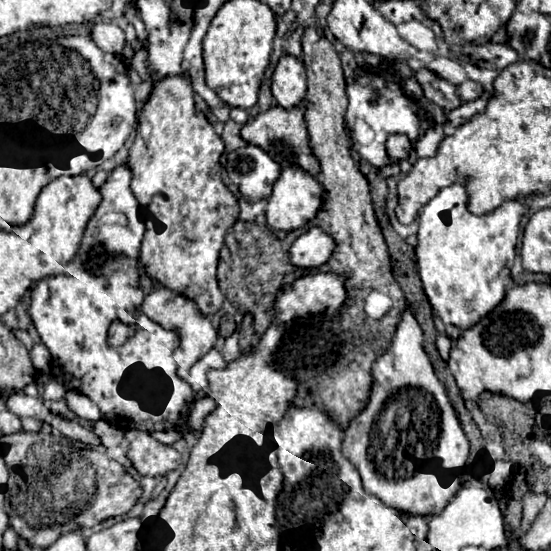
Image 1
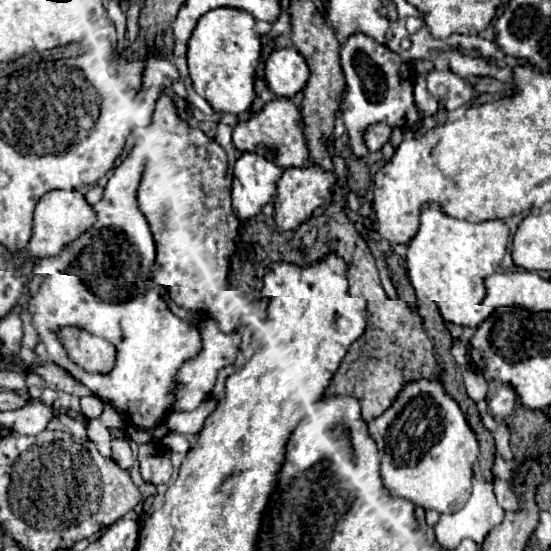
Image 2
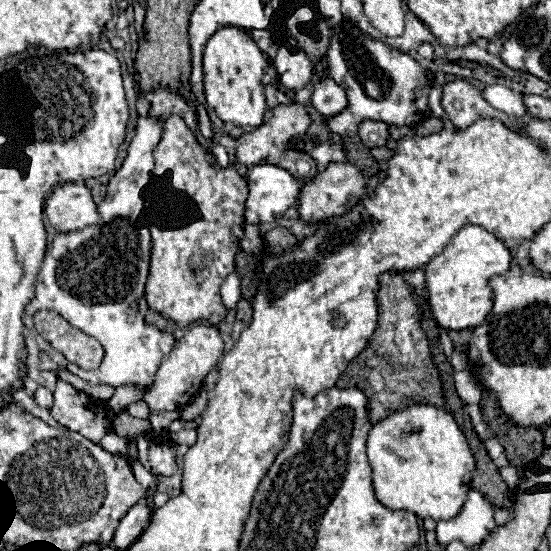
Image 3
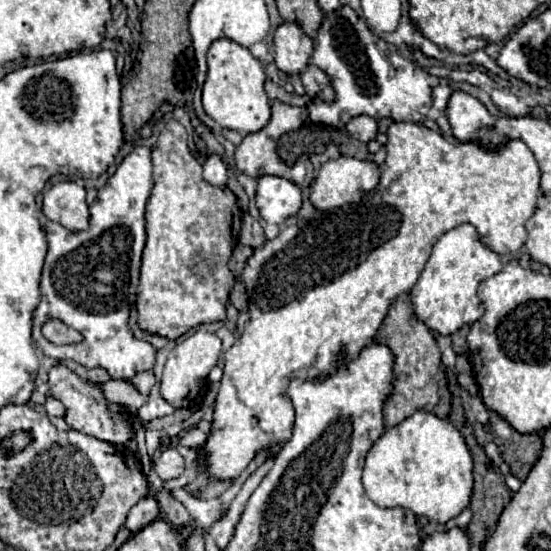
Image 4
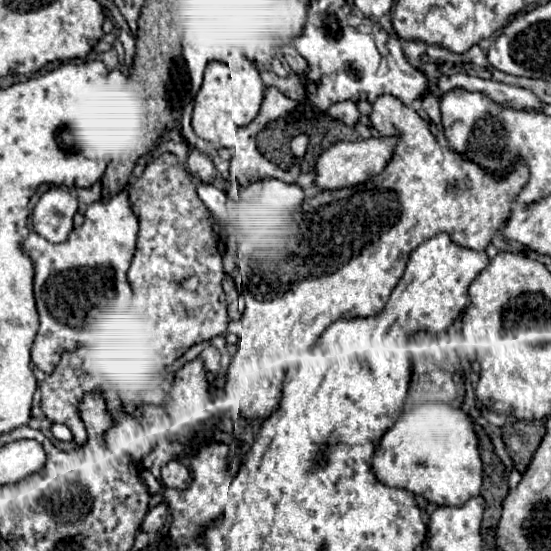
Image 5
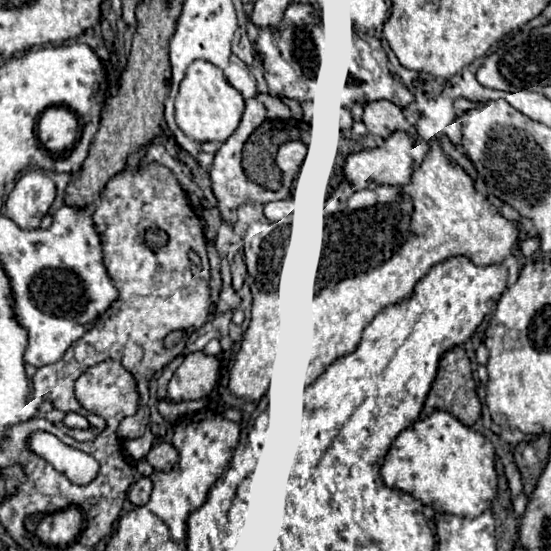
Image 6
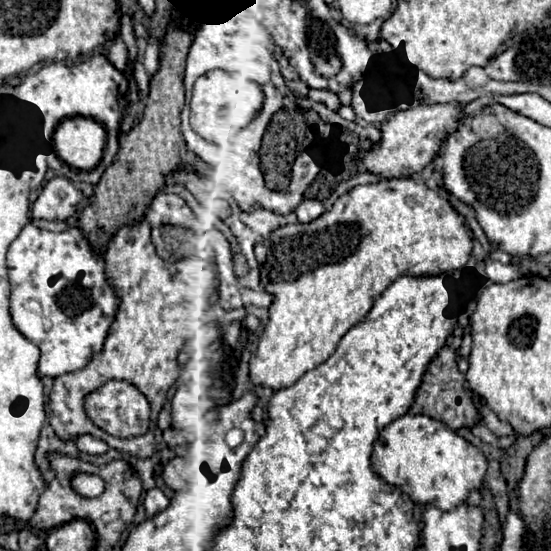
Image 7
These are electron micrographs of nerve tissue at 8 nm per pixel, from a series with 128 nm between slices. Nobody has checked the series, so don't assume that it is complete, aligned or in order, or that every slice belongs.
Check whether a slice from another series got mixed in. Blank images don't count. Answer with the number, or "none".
none

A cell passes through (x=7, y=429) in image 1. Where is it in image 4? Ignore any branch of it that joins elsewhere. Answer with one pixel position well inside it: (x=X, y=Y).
(x=87, y=411)

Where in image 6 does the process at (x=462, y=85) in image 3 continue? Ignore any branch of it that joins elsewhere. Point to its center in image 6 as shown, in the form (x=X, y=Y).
(x=550, y=178)

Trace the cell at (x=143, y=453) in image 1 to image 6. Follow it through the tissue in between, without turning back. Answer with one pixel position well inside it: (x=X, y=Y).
(x=162, y=456)

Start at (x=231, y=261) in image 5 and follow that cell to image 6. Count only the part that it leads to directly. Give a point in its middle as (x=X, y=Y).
(x=212, y=217)

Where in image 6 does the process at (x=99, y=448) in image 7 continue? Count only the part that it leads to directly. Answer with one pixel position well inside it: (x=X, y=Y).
(x=74, y=421)

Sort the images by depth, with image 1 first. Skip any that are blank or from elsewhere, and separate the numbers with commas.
1, 2, 3, 4, 5, 6, 7

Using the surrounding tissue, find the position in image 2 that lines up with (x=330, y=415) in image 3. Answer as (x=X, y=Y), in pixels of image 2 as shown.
(x=336, y=414)

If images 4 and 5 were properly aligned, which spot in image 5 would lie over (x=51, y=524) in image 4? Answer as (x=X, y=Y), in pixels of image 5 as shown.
(x=57, y=534)

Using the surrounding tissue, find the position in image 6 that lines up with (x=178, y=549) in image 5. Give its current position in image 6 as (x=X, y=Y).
(x=157, y=528)

